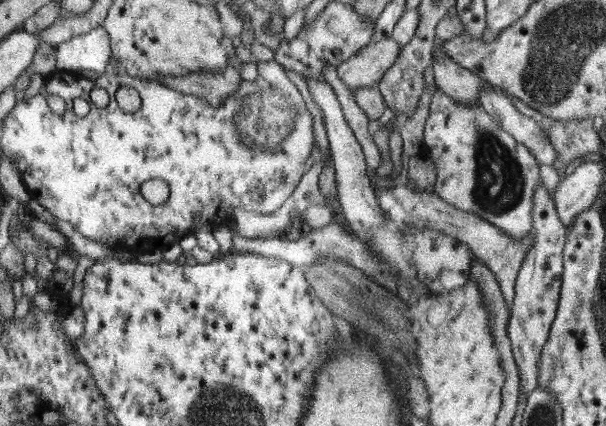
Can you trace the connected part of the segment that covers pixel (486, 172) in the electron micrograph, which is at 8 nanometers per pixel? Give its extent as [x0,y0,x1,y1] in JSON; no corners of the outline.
[423,89,542,239]

